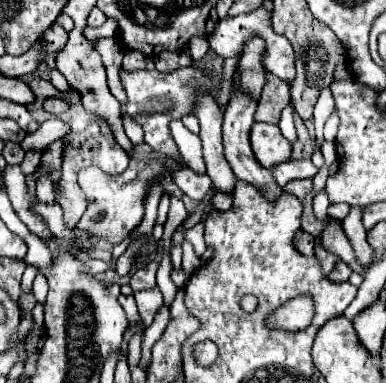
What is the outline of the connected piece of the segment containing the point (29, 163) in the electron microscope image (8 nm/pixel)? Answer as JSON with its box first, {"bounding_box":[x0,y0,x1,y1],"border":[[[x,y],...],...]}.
{"bounding_box":[22,149,44,175],"border":[[[40,149],[40,151],[26,151],[26,159],[22,161],[22,173],[24,175],[32,175],[32,171],[40,165],[40,157],[42,157],[42,153],[44,153],[44,149]]]}

